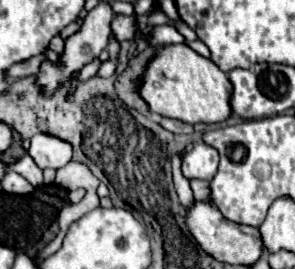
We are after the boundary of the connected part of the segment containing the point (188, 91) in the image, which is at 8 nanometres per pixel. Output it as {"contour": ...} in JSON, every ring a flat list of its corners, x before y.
{"contour":[[170,44,156,50,154,58,144,70,138,94,148,104,150,112,164,118,182,120,186,124,214,124,226,120,232,114,232,84,228,80,228,74,222,72,212,60,200,56,186,44]]}

